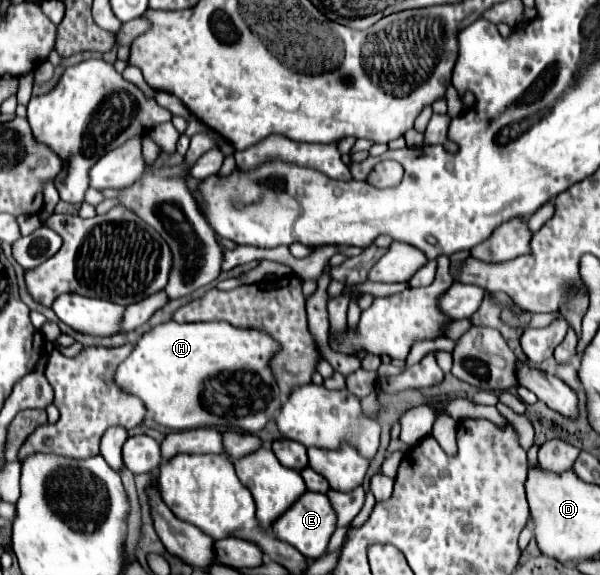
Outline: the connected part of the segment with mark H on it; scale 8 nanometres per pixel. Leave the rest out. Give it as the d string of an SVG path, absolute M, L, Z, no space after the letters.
M174 320L154 326L146 332L134 352L118 366L114 380L118 386L134 396L138 396L146 408L154 414L160 426L170 430L190 430L202 426L226 426L242 432L260 432L282 408L280 388L274 380L270 360L278 354L278 342L262 330L234 328L226 322L194 322L178 324Z

